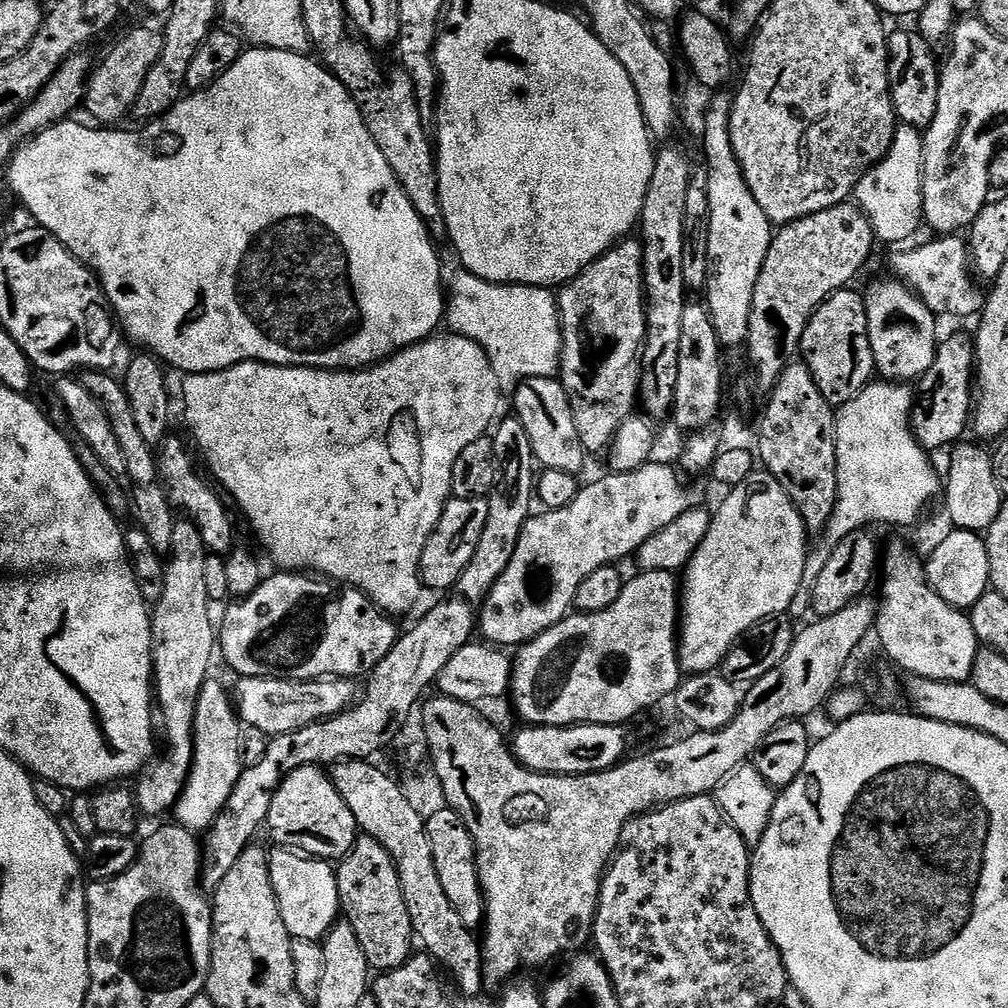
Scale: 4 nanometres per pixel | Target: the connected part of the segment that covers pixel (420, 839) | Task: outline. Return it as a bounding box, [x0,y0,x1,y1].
[331,760,483,996]

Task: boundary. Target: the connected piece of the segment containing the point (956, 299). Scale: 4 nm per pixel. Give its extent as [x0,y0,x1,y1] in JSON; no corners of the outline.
[891,234,986,318]

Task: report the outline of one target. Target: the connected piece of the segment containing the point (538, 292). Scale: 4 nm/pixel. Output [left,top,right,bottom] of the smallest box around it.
[446,270,564,393]

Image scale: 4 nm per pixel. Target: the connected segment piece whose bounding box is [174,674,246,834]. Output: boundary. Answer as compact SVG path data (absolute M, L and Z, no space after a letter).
M209 674L202 686L200 700L196 703L196 750L192 759L192 775L188 777L184 792L176 803L175 823L197 834L204 834L225 812L230 796L234 794L234 788L238 786L238 780L246 767L240 728L242 729L242 721L230 695L229 685L227 688L216 674Z

